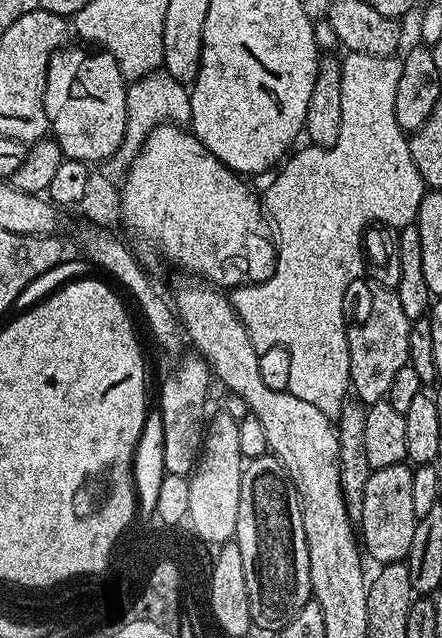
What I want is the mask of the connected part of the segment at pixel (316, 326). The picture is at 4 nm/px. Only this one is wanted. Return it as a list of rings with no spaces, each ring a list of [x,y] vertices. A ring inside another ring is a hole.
[[[348,52],[343,55],[340,64],[340,71],[342,72],[342,128],[338,132],[336,145],[328,149],[323,146],[305,145],[305,150],[298,151],[299,149],[297,149],[275,171],[275,174],[277,173],[276,179],[269,184],[268,191],[262,194],[262,206],[270,219],[271,225],[274,227],[276,271],[264,282],[253,282],[250,286],[235,287],[230,294],[232,306],[235,308],[236,313],[240,315],[242,321],[244,321],[244,326],[247,328],[250,340],[257,352],[274,348],[275,346],[284,346],[285,350],[290,354],[289,392],[294,396],[298,396],[298,400],[306,400],[306,404],[314,404],[314,408],[318,408],[318,412],[322,412],[326,417],[333,420],[339,419],[346,405],[346,399],[349,397],[352,384],[350,352],[348,351],[349,327],[347,325],[344,326],[344,297],[347,296],[348,289],[352,286],[352,281],[359,274],[363,275],[365,273],[364,248],[362,245],[364,231],[373,224],[383,224],[393,228],[413,225],[418,216],[418,204],[422,204],[422,196],[426,193],[423,178],[419,175],[419,170],[415,167],[414,159],[410,154],[409,139],[406,137],[406,131],[394,120],[394,92],[398,92],[398,80],[402,77],[402,68],[399,64],[393,65],[392,70],[387,70],[384,66],[387,65],[381,59],[371,58],[369,54]]]

